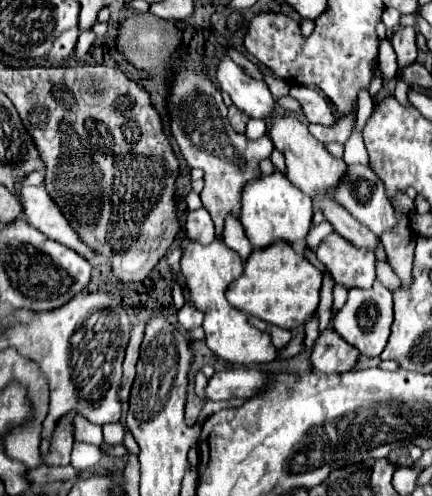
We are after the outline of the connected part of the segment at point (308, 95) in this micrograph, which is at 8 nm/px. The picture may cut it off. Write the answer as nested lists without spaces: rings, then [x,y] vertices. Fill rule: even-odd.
[[[294,84],[290,88],[290,96],[302,104],[302,112],[306,114],[308,122],[322,124],[322,126],[332,126],[336,122],[336,114],[322,92]]]

